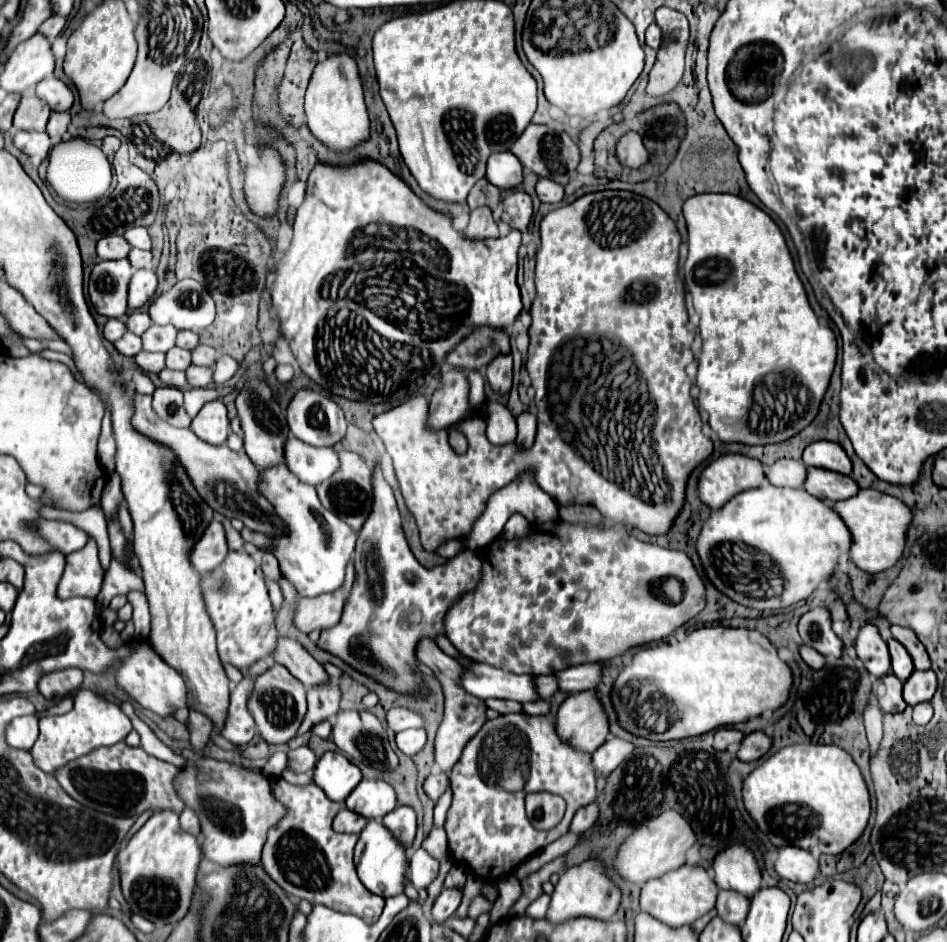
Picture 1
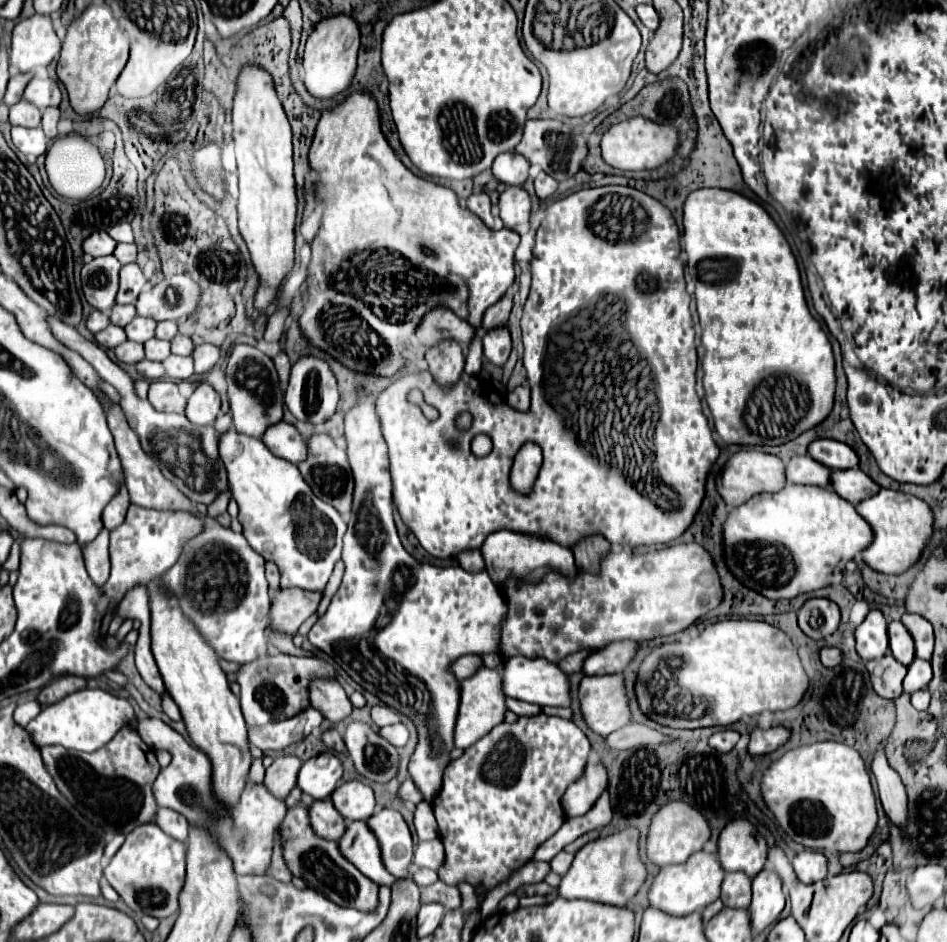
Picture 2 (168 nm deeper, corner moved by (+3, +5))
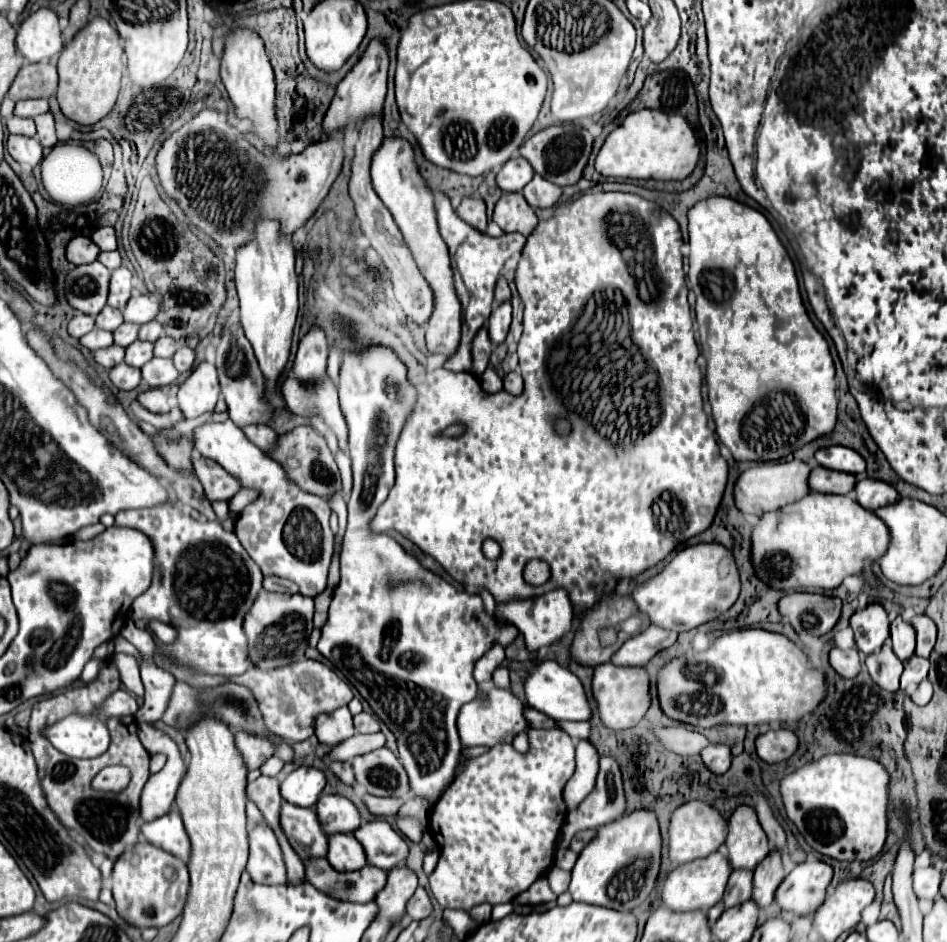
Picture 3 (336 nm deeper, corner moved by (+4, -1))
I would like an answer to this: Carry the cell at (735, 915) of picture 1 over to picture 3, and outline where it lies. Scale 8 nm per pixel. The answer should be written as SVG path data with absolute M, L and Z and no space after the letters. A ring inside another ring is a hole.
M734 869L724 893L724 905L734 907L752 897L752 871L750 869Z

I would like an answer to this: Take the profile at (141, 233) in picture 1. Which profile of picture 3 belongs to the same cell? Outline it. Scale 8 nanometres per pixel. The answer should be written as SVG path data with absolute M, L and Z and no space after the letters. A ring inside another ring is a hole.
M100 227L90 237L100 247L100 251L114 251L116 249L116 235L114 235L112 227Z

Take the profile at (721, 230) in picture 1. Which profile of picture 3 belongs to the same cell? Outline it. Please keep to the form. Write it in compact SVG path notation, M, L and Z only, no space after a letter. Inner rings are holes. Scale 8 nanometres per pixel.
M712 197L712 199L704 199L700 203L696 203L696 207L692 207L688 211L688 233L690 233L690 271L688 271L688 281L692 291L696 293L696 319L698 319L698 333L700 333L700 341L702 341L702 353L706 357L708 369L706 369L706 383L708 383L708 399L712 405L712 417L716 423L716 433L720 437L720 441L732 451L736 461L774 461L774 459L784 459L786 455L794 453L796 449L804 447L806 443L828 435L828 431L834 429L836 425L836 383L834 383L834 361L828 349L828 343L824 339L824 335L814 327L814 323L810 321L802 297L800 297L800 289L798 289L798 279L796 279L796 269L792 259L788 257L784 245L780 243L778 235L774 233L772 225L768 223L768 219L748 207L742 205L734 199L728 197Z

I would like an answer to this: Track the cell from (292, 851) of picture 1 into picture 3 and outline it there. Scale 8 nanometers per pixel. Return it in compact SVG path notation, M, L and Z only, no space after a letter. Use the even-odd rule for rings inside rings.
M308 859L306 863L306 881L312 883L318 891L332 895L334 899L344 899L352 903L368 903L374 899L376 891L384 887L386 871L366 865L358 871L336 871L326 859Z

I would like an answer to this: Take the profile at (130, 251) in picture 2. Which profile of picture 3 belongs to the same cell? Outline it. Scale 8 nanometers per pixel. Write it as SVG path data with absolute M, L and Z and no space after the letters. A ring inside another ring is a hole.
M108 251L108 253L100 253L98 255L98 261L112 271L112 269L118 269L120 267L120 261L122 259L120 259L120 253L118 251Z

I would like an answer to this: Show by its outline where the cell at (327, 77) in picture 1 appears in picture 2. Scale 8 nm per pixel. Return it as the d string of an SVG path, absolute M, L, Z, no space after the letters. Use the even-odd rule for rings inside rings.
M339 15L323 19L309 35L303 55L303 83L311 97L315 99L333 99L345 91L357 69L357 51L359 51L359 29L351 17Z

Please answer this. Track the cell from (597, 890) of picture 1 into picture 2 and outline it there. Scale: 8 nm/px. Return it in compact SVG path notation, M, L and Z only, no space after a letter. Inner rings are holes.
M625 829L603 839L595 839L575 853L569 871L561 877L559 895L565 899L587 899L605 905L625 907L645 881L645 865L637 853L637 829Z

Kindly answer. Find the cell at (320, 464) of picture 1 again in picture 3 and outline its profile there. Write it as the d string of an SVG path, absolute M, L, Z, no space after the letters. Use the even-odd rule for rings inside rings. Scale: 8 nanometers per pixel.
M248 425L248 427L242 427L242 431L262 451L270 451L274 447L276 433L268 425Z

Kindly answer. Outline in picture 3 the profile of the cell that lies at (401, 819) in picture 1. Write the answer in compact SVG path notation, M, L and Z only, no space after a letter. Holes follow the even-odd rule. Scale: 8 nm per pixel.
M378 819L362 823L354 831L354 837L362 845L368 865L380 867L384 871L396 867L408 855L406 841L386 821Z

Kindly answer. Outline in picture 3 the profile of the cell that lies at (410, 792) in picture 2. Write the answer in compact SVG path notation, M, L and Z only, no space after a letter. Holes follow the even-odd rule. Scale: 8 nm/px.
M362 795L362 801L368 807L368 811L372 815L378 815L378 817L380 815L382 817L396 815L398 809L400 809L400 805L404 803L402 799L396 799L396 797L392 797L392 799L380 799L380 797L374 797L374 795Z

